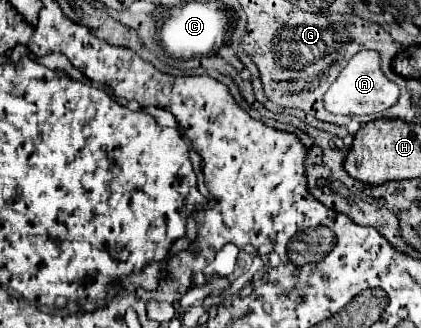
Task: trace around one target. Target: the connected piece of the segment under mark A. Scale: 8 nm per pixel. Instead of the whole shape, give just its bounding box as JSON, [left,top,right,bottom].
[324,50,400,114]

